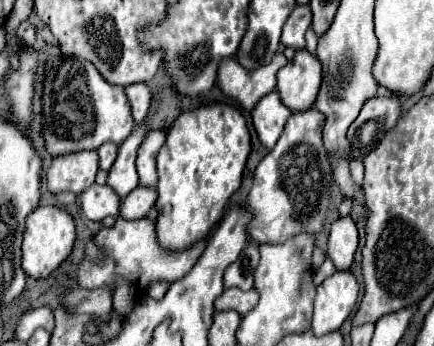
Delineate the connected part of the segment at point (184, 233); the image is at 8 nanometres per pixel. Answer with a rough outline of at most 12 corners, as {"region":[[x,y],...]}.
{"region":[[227,104],[181,112],[157,156],[157,240],[207,238],[251,136]]}

